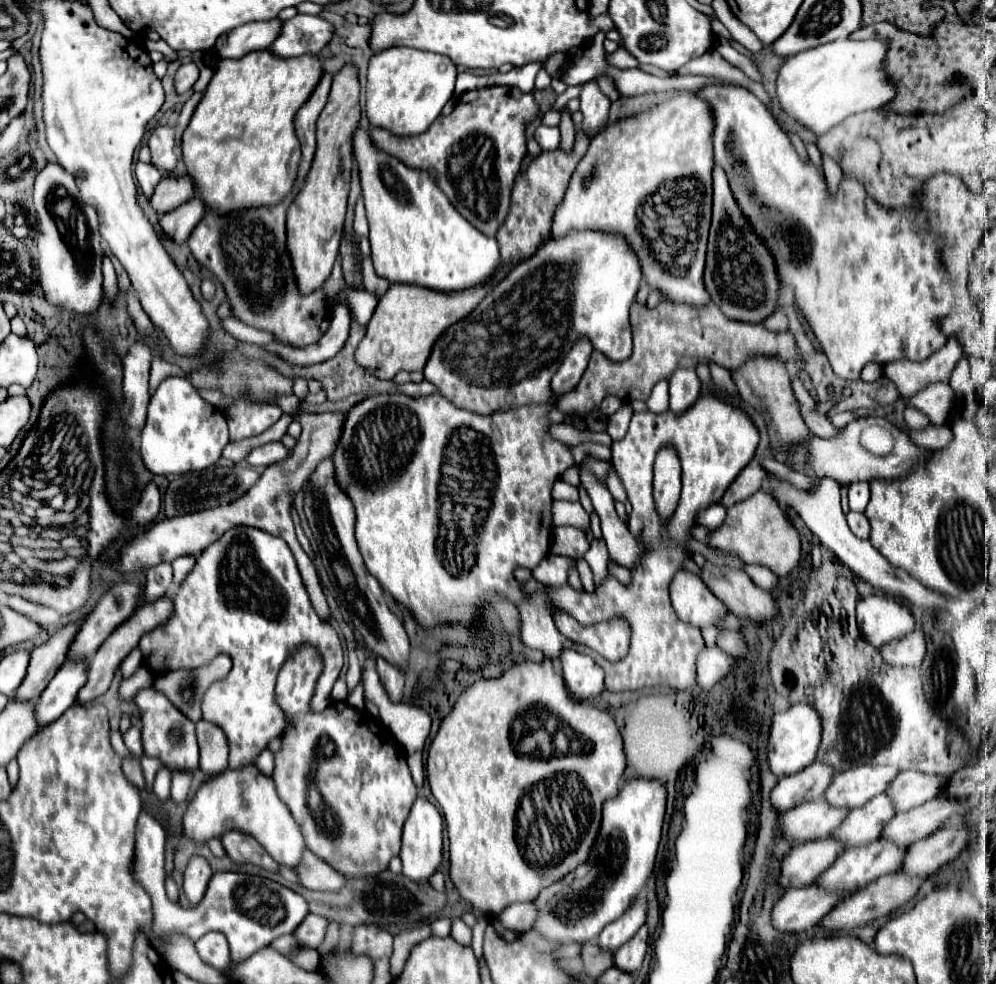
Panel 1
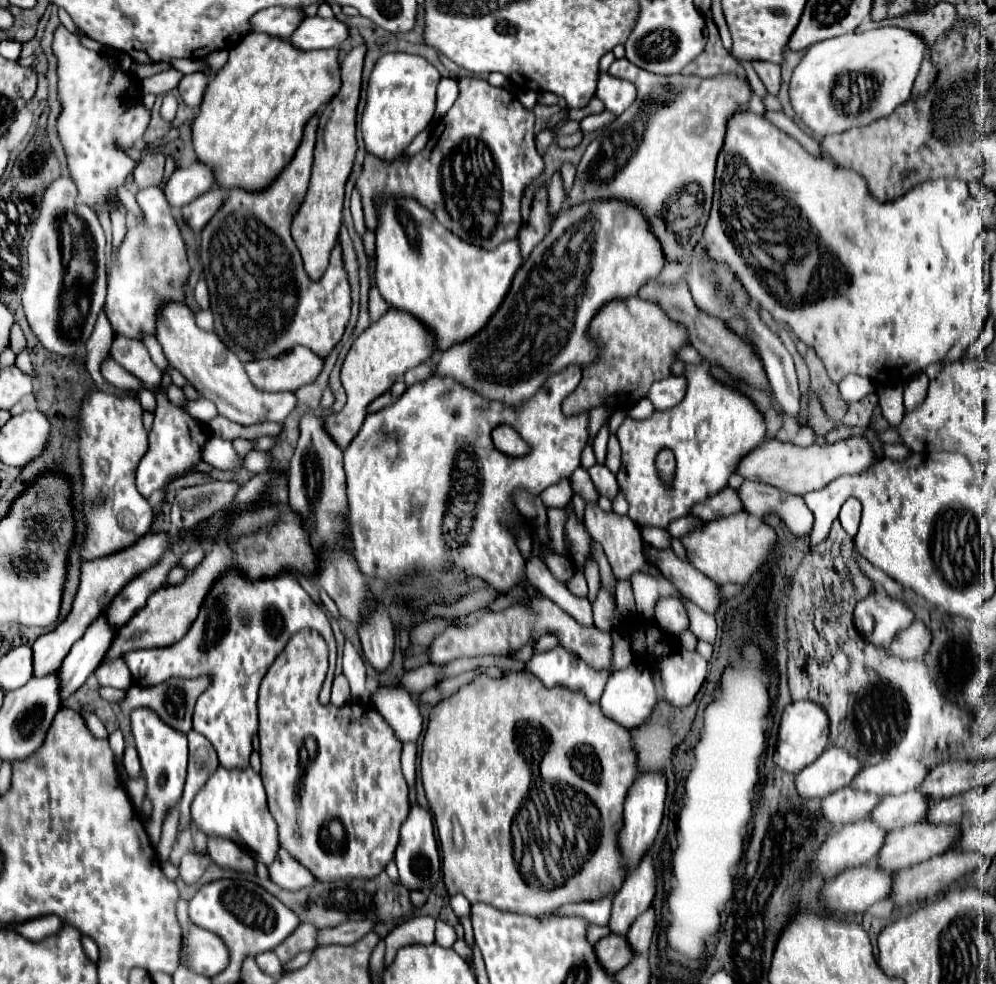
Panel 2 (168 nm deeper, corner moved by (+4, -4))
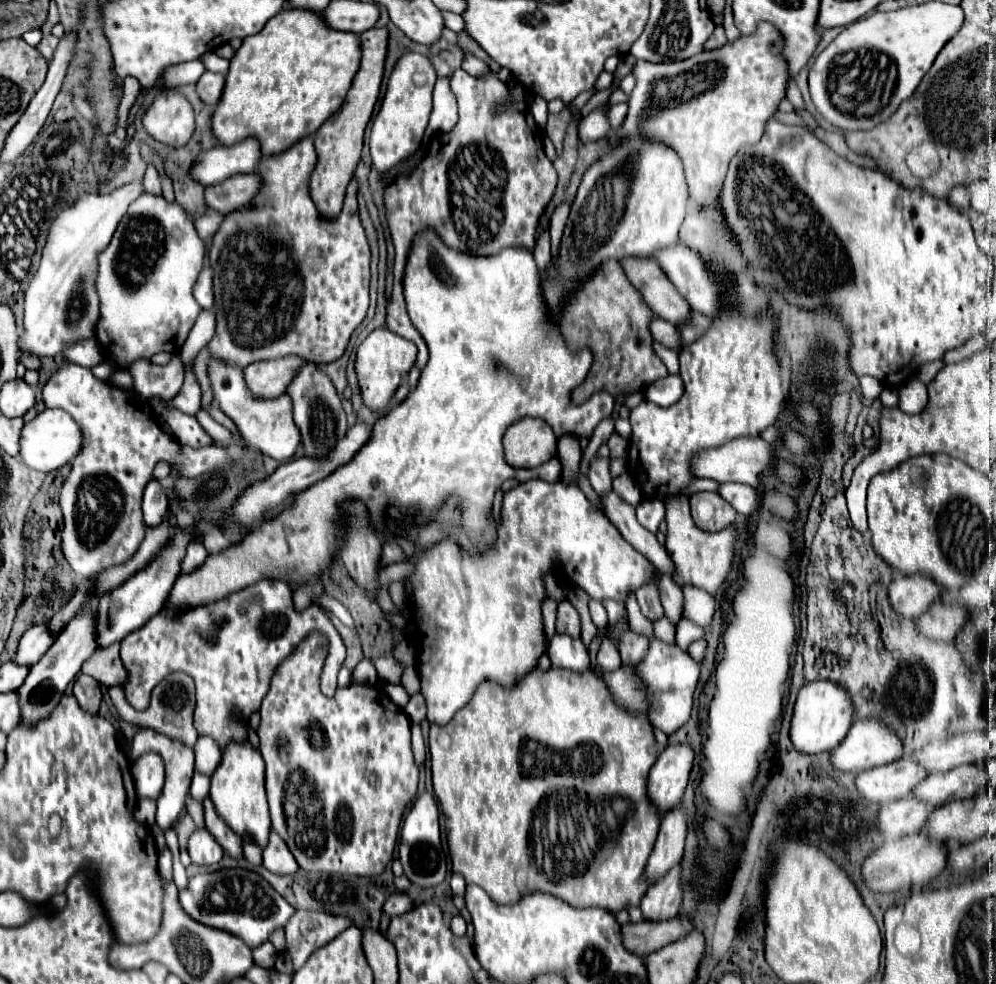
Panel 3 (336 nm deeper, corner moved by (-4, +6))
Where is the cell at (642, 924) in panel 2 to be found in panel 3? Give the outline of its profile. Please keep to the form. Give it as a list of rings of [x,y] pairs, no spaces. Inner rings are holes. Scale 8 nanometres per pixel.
[[[675,866],[667,876],[663,876],[659,882],[647,888],[639,908],[645,920],[661,922],[675,918],[679,906],[681,906],[681,882],[679,882],[679,866]]]

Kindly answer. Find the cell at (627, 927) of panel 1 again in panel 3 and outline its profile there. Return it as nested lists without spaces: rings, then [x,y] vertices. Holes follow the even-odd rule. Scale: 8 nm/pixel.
[[[677,806],[671,812],[665,814],[659,826],[659,834],[653,846],[653,852],[647,860],[647,868],[643,872],[643,878],[649,884],[655,884],[661,880],[675,864],[679,864],[683,856],[683,844],[685,844],[685,812]]]

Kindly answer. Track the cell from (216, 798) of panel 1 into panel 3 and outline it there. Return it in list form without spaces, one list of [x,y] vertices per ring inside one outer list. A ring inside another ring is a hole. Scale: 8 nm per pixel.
[[[231,744],[231,748],[223,750],[223,760],[211,776],[209,798],[215,812],[233,828],[233,832],[239,832],[239,836],[259,844],[261,848],[267,846],[271,820],[265,800],[265,764],[251,744]]]

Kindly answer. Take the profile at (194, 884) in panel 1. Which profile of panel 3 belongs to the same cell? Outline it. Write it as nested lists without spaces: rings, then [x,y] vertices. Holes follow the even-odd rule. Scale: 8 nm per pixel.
[[[195,830],[191,834],[187,852],[191,856],[191,862],[199,864],[199,866],[209,866],[223,858],[223,850],[219,848],[215,838],[207,830]]]

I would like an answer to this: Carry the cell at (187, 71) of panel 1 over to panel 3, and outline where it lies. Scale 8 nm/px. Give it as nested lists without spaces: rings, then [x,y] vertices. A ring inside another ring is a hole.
[[[205,72],[197,82],[197,94],[205,104],[217,104],[225,86],[225,76],[215,72]]]

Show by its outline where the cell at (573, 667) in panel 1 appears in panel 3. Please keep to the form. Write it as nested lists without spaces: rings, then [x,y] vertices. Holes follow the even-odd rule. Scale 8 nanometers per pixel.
[[[555,634],[547,648],[547,656],[553,668],[567,668],[573,672],[589,670],[589,652],[581,638],[575,640],[567,634]]]

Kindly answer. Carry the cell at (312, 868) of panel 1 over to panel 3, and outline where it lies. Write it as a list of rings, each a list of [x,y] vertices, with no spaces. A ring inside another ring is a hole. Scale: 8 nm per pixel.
[[[271,832],[267,848],[263,848],[263,866],[281,876],[295,874],[299,870],[295,856],[289,852],[287,844],[283,842],[283,838],[277,832]]]

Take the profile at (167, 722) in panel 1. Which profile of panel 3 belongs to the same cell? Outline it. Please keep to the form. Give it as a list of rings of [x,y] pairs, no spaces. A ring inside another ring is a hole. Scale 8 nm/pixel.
[[[139,728],[135,738],[131,740],[131,760],[135,760],[135,756],[141,756],[145,752],[157,752],[163,762],[165,762],[165,786],[157,798],[157,816],[155,816],[155,824],[161,830],[167,830],[169,826],[173,826],[183,808],[185,808],[185,800],[187,800],[187,792],[189,792],[189,784],[191,784],[191,776],[193,776],[193,748],[187,748],[183,742],[173,740],[165,734],[159,734],[151,728]]]

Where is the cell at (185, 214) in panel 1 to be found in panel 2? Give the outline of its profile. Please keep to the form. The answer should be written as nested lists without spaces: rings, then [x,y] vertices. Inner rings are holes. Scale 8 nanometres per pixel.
[[[215,186],[215,190],[209,190],[209,192],[201,194],[199,198],[195,198],[187,206],[183,206],[183,220],[195,232],[201,232],[203,226],[213,218],[215,210],[219,210],[225,196],[227,196],[227,190],[221,188],[221,186]]]

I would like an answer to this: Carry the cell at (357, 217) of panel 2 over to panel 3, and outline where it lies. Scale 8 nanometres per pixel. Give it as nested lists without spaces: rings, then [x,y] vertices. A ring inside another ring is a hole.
[[[405,52],[387,82],[387,92],[385,98],[381,102],[381,110],[373,120],[371,126],[371,160],[373,160],[373,168],[377,172],[387,172],[389,168],[393,168],[397,162],[405,160],[407,156],[411,156],[423,138],[423,132],[427,128],[431,110],[433,110],[433,86],[435,86],[437,74],[435,68],[431,64],[431,60],[423,54],[417,52]]]

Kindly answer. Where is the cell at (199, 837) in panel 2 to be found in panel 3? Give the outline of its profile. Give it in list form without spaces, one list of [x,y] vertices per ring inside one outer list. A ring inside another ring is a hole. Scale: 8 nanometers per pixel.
[[[187,800],[187,812],[191,814],[197,828],[205,828],[205,816],[203,816],[203,804],[197,800]]]

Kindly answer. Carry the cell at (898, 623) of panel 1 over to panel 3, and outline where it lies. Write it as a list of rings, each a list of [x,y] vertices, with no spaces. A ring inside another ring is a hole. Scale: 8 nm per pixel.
[[[921,574],[901,576],[889,584],[887,598],[893,610],[909,620],[917,620],[937,598],[939,586]]]

